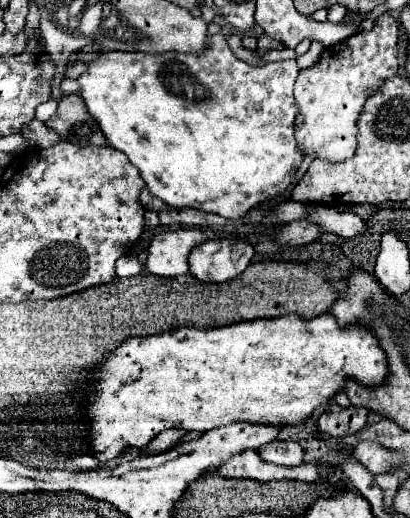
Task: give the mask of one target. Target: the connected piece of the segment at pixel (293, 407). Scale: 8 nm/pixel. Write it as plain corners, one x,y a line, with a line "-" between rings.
325,311
313,319
303,319
295,313
289,313
285,317
271,317
271,319
253,319
253,321
241,321
235,325
227,325
227,327
217,327
217,329
175,329
175,331
167,331
161,335
153,335
153,337
131,337
129,341
125,341
121,347
115,349
113,355
109,355
107,363
97,371
97,377
93,379
93,389
89,395
89,405
87,405
87,413
89,413
89,429
91,429
91,449
95,453
95,457
101,463
107,463
115,457
119,457
125,447
147,447
149,441
153,441
161,431
165,429
185,429
185,431
199,431
199,433
207,433
215,427
221,425
229,425
229,423
237,423
237,421
245,421
245,423
261,423
261,425
299,425
303,423
315,409
319,409
321,405
325,405
327,401
331,401
339,391
345,389
347,379
355,379
361,385
367,387
375,387
375,385
383,385
383,381
389,375
389,365
387,365
387,357
385,351
379,345
379,339
373,335
371,329
365,329
365,325
347,325
341,327
337,323
337,319
333,317
333,313

